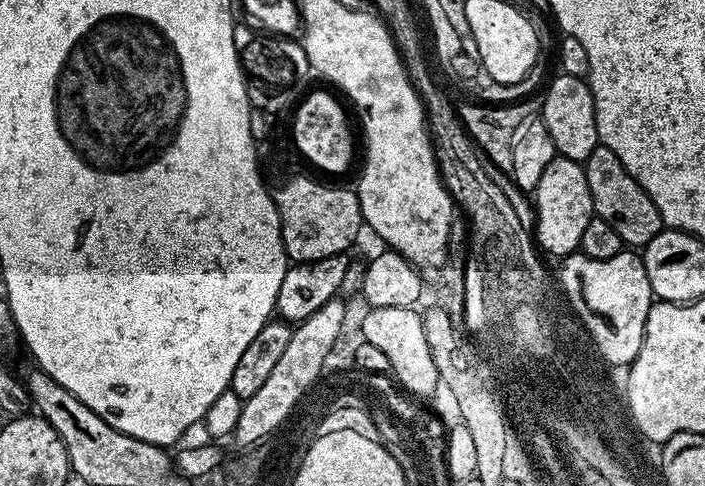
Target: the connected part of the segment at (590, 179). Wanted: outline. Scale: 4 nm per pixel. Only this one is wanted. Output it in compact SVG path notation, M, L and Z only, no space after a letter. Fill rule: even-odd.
M597 144L594 154L590 154L590 158L586 158L582 163L586 186L590 186L594 215L602 218L602 222L607 222L618 233L618 238L622 238L624 245L636 250L643 249L644 245L649 244L664 228L658 206L654 206L650 194L646 194L642 186L638 186L626 166L622 166L618 154L614 154L614 150L610 150L605 144Z

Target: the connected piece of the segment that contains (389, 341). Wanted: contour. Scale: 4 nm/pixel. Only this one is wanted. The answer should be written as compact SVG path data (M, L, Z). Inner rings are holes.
M402 306L368 308L365 313L364 321L360 324L360 332L364 335L361 336L363 343L378 346L378 350L382 350L386 358L390 358L391 375L405 393L416 398L432 398L441 380L434 358L431 357L421 313L416 308Z

